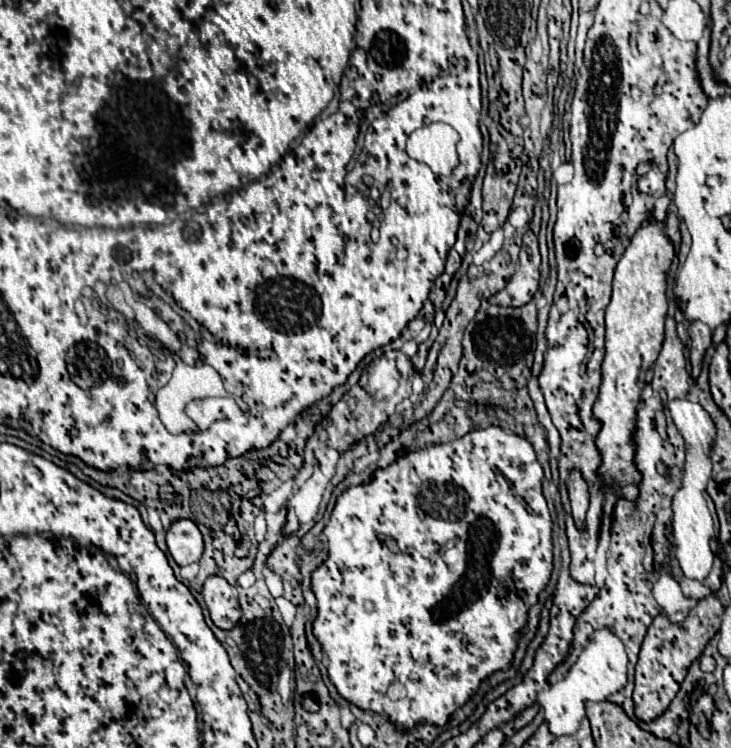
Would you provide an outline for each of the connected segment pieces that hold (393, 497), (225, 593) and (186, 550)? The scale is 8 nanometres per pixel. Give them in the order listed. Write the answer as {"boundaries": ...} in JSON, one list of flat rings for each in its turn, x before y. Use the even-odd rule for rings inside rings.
{"boundaries":[[[492,425,486,429,470,431,450,443,438,443,428,445,426,449,416,449,414,453,398,449,396,461,384,469,376,469,368,483,354,485,342,491,334,505,330,521,324,527,324,535,330,539,328,557,312,571,310,587,318,601,314,637,318,639,324,655,330,661,330,681,348,703,370,713,384,713,398,731,410,731,414,729,414,725,420,723,444,727,452,719,456,709,464,707,464,703,468,703,476,695,482,681,486,681,496,671,506,671,512,665,512,657,518,649,522,631,528,621,528,609,538,603,538,595,540,591,544,591,546,581,550,581,552,571,552,519,546,499,542,495,542,479,542,465,536,459,534,447,526,439],[504,581,510,581,512,585,508,593,500,597,496,587]],[[218,575,208,577,204,583,202,595,210,609,214,625,220,629,232,629,236,625,236,621,240,619,242,611,240,611,238,599,234,597,230,583]],[[178,519,166,531,166,543,174,557,174,561,182,567,188,563,196,563,202,557,204,541,198,525,190,519]]]}

